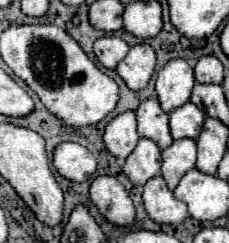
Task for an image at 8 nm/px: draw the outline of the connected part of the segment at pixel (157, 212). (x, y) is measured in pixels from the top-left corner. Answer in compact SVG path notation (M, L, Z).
M161 175L145 183L143 205L155 223L181 223L187 217L187 205L173 197Z

